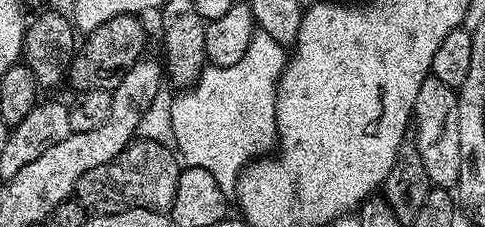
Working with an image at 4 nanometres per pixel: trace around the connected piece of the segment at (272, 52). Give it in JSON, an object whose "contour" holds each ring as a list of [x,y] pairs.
{"contour":[[[257,32],[254,55],[238,59],[234,67],[205,67],[196,84],[183,90],[173,105],[168,91],[161,90],[138,123],[136,137],[174,147],[185,166],[201,165],[218,179],[218,187],[224,193],[235,194],[236,179],[245,165],[271,154],[277,144],[276,88],[285,64],[285,46],[274,43],[270,35]]]}

